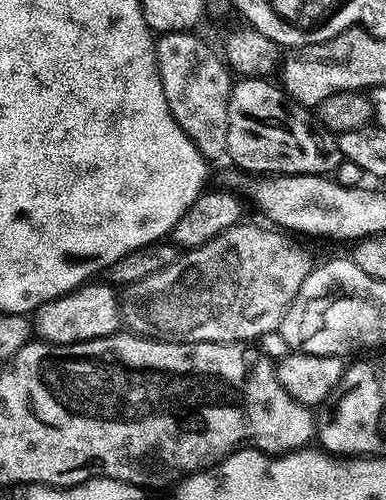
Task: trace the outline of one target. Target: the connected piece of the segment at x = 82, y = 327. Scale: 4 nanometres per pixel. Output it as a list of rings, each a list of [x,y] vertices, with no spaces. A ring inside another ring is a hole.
[[[82,284],[70,294],[44,302],[32,311],[31,321],[34,335],[42,342],[53,342],[57,346],[62,346],[63,344],[106,338],[108,334],[118,333],[123,326],[121,299],[118,291],[109,284],[93,285]]]

